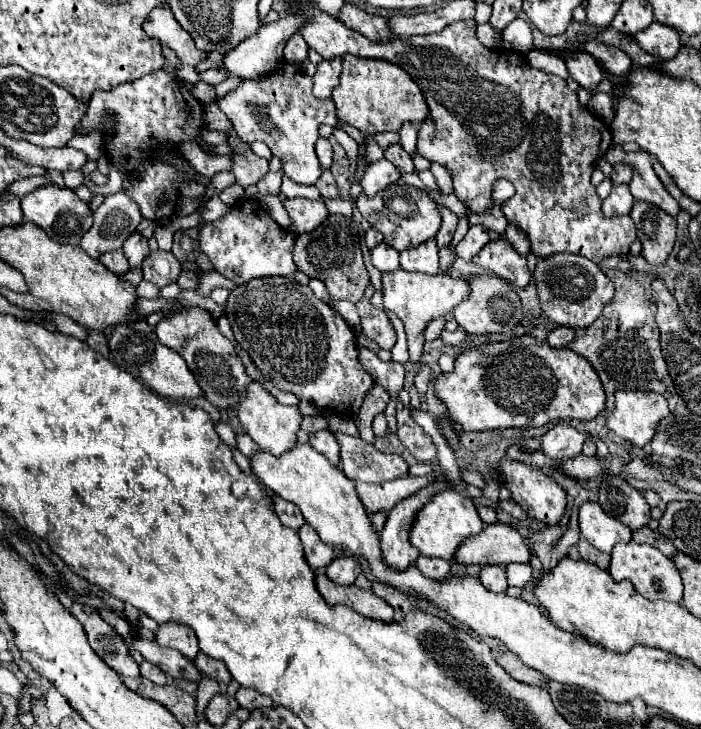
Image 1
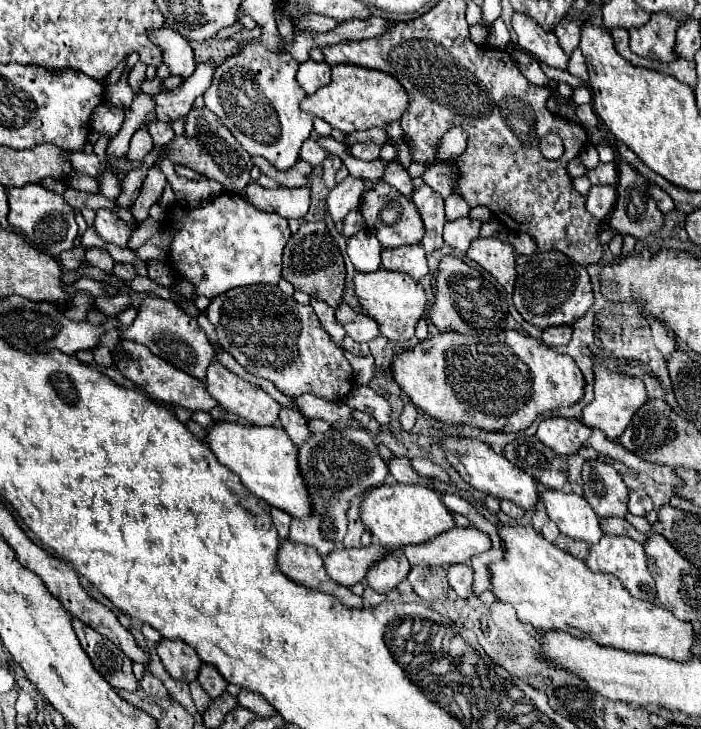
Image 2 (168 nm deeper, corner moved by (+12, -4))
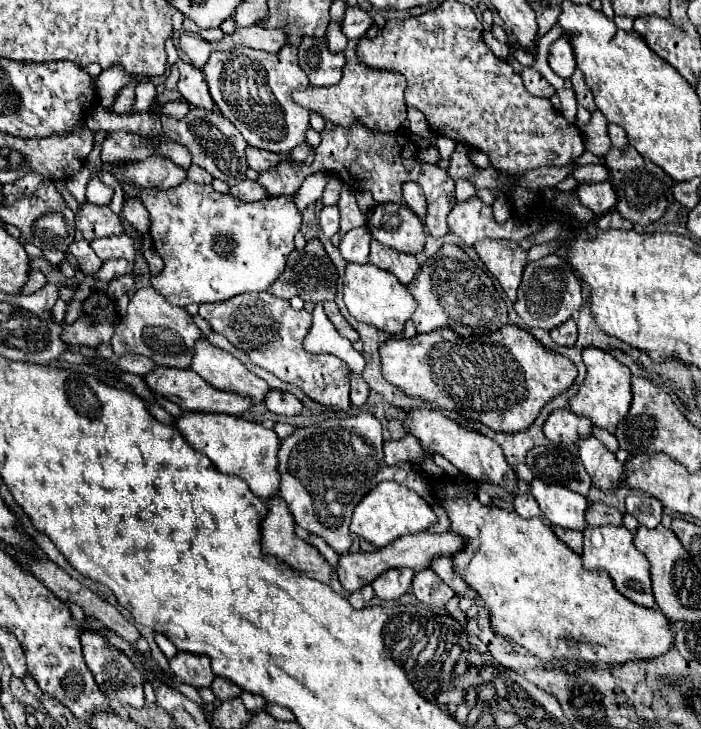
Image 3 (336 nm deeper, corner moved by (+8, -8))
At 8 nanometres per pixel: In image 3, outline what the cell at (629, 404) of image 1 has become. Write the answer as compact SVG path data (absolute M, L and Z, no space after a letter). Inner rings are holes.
M586 348L582 352L582 360L588 368L586 380L580 386L578 394L570 400L570 410L574 414L586 416L592 420L594 426L608 430L610 434L616 432L616 424L620 424L620 420L624 420L624 416L628 414L630 402L632 402L632 372L628 372L628 368L624 368L624 364L620 364L614 356L598 350L598 348Z

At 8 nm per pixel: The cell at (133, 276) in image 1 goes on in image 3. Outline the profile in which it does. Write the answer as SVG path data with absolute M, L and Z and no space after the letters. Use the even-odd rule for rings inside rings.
M90 202L80 206L80 212L76 216L76 228L82 232L84 240L88 242L92 242L94 238L124 234L122 220L110 210L110 206L94 206Z

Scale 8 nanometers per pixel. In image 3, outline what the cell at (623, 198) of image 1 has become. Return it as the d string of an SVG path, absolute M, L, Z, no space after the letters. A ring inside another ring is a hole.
M598 182L598 184L580 184L576 188L576 194L580 202L596 212L598 216L608 214L616 206L616 192L610 182Z

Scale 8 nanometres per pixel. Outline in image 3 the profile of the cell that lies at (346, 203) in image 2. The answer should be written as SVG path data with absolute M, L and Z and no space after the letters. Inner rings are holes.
M336 204L334 206L326 206L320 212L320 228L328 238L332 238L340 230L340 210L338 210Z

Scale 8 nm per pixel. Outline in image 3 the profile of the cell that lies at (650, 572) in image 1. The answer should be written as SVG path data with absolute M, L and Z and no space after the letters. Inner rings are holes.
M588 526L588 530L584 530L582 564L586 570L606 570L622 596L644 608L654 608L656 602L652 596L652 582L650 582L652 578L648 572L648 560L644 560L644 554L636 550L632 540L634 534L624 526L598 526L598 528Z

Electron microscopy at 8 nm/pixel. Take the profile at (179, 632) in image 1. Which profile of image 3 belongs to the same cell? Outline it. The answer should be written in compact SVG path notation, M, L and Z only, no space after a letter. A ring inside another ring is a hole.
M178 652L174 658L170 658L170 670L172 674L182 680L184 684L190 684L194 688L206 688L214 680L214 672L210 668L210 658L202 654L192 652Z

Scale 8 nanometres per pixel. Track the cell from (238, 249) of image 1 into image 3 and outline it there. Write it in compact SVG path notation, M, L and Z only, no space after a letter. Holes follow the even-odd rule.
M190 180L164 192L138 190L132 184L122 186L126 196L140 196L152 216L150 236L156 252L164 260L160 276L152 276L152 286L174 306L224 302L244 292L264 292L272 288L284 272L286 258L294 250L294 234L300 230L300 212L296 212L292 196L274 196L260 202L242 202L230 194L216 192L210 184L194 184Z

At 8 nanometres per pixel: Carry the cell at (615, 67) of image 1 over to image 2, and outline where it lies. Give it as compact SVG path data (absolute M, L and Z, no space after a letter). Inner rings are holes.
M580 50L572 52L572 58L568 62L568 72L576 78L580 78L582 82L588 82L588 68L586 68L586 62L584 62L584 56Z

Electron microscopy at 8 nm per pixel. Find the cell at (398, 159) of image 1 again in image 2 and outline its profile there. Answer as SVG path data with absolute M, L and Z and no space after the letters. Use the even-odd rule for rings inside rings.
M390 162L388 166L386 166L386 172L384 172L384 178L382 178L384 182L388 182L390 186L394 186L400 194L404 194L406 198L410 198L412 196L412 190L408 190L410 188L410 176L408 176L408 172L406 172L406 168L402 166L402 164L398 164L398 162Z

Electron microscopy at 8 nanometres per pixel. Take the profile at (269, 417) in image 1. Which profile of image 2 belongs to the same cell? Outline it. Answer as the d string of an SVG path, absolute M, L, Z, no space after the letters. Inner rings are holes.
M214 360L208 370L206 370L206 388L208 392L214 396L214 400L228 412L244 418L248 424L254 426L272 426L278 420L278 412L280 412L280 404L268 396L260 386L250 384L248 380L232 374L228 368L224 368L218 360Z

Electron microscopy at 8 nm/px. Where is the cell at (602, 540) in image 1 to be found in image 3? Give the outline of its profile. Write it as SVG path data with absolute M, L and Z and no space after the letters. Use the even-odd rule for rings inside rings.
M538 478L532 480L530 492L536 498L536 502L540 504L544 518L552 526L578 530L578 532L584 532L588 528L588 524L586 524L588 500L584 496L570 492L568 488L548 486L546 482L542 482Z

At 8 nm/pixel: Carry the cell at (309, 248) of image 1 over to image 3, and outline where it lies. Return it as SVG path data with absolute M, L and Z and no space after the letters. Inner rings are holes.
M318 238L310 240L306 244L306 248L302 250L292 250L290 256L288 256L288 262L286 262L286 270L284 274L272 284L270 292L278 298L294 298L294 296L300 296L304 302L312 302L312 304L318 304L318 302L326 302L326 300L334 300L336 296L336 282L338 282L338 270L336 266L332 264L332 260L328 258L324 246L320 244Z

